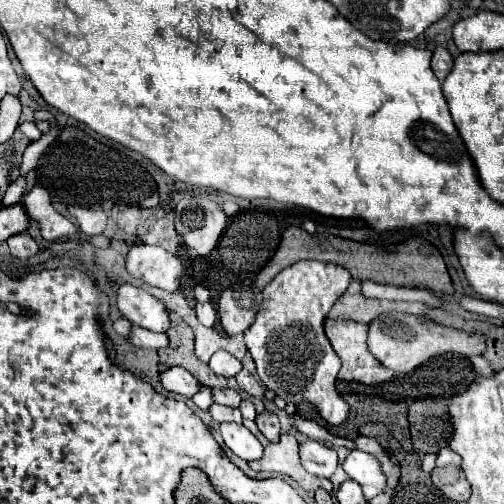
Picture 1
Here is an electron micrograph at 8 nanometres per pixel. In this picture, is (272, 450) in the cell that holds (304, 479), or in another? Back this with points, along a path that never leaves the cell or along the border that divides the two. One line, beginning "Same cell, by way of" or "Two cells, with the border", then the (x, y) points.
Same cell, by way of (288, 467)

